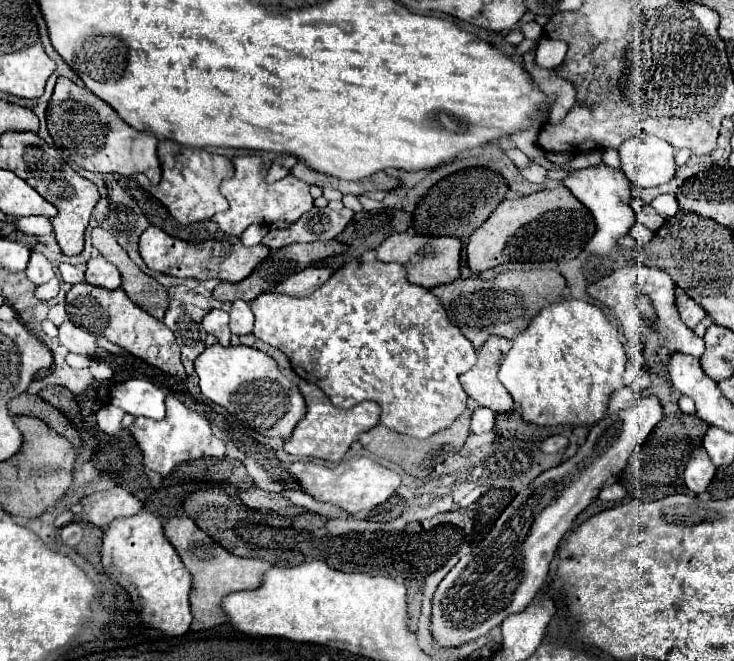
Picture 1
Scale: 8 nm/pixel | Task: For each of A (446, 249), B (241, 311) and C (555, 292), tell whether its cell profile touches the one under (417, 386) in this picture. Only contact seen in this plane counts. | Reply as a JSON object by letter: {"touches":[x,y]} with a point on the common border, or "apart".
{"A":{"touches":[406,271]},"B":{"touches":[253,316]},"C":{"touches":[452,321]}}

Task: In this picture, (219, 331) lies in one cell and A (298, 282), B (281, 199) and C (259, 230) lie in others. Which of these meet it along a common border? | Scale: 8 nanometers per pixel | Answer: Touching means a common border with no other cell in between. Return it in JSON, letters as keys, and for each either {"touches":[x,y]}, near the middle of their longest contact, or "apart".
{"A":"apart","B":"apart","C":"apart"}

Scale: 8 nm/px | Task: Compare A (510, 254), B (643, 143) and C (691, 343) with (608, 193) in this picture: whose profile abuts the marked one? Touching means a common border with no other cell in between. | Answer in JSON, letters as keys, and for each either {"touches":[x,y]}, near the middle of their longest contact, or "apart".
{"A":{"touches":[586,207]},"B":{"touches":[627,177]},"C":{"touches":[618,268]}}

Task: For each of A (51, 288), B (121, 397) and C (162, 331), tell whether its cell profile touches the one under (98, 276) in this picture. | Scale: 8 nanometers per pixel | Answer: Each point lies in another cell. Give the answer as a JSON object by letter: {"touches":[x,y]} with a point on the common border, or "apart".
{"A":"apart","B":"apart","C":{"touches":[101,287]}}

